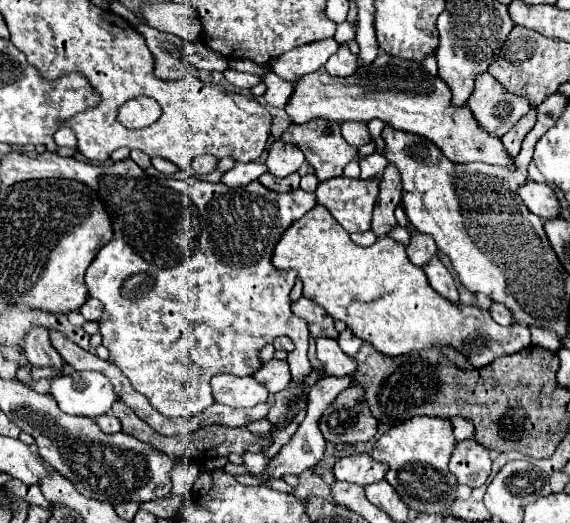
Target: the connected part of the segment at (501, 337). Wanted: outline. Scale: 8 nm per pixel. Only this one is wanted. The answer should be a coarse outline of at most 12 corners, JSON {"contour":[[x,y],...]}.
{"contour":[[320,205],[276,269],[388,357],[448,345],[474,369],[530,345],[430,287],[402,243],[360,247]]}

